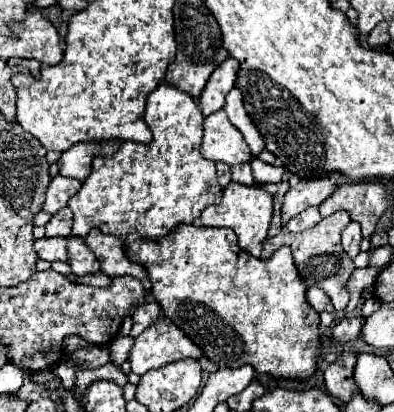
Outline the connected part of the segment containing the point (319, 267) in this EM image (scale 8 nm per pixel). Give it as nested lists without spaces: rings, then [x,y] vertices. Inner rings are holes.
[[[336,211],[336,215],[330,215],[326,219],[322,219],[316,227],[312,229],[306,229],[304,233],[288,233],[288,231],[280,231],[276,237],[268,239],[262,243],[262,255],[260,257],[270,257],[276,249],[288,245],[292,249],[292,255],[294,255],[294,261],[296,261],[296,267],[300,271],[300,277],[304,279],[304,283],[310,287],[310,285],[316,285],[320,289],[326,291],[326,295],[330,297],[332,305],[336,311],[342,311],[348,301],[350,301],[350,295],[348,291],[344,289],[344,283],[350,279],[352,271],[356,269],[352,259],[342,251],[342,245],[340,245],[340,233],[342,229],[350,223],[350,217],[348,213],[344,211]]]

